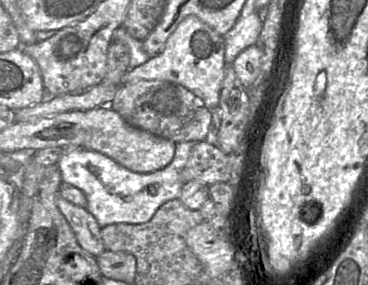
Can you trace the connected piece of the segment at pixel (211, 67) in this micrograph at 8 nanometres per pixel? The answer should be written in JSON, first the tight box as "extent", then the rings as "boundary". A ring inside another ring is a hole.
{"extent":[120,16,225,109],"boundary":[[[197,16],[186,17],[168,38],[163,51],[146,63],[128,70],[120,85],[140,80],[159,80],[179,84],[198,96],[208,109],[217,109],[225,77],[223,36]]]}

